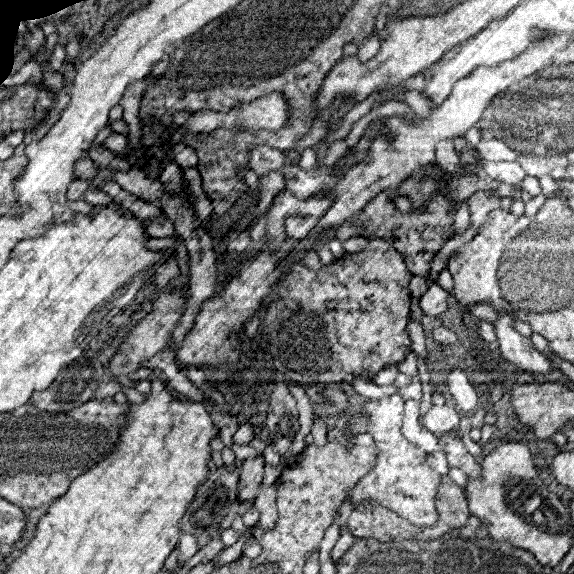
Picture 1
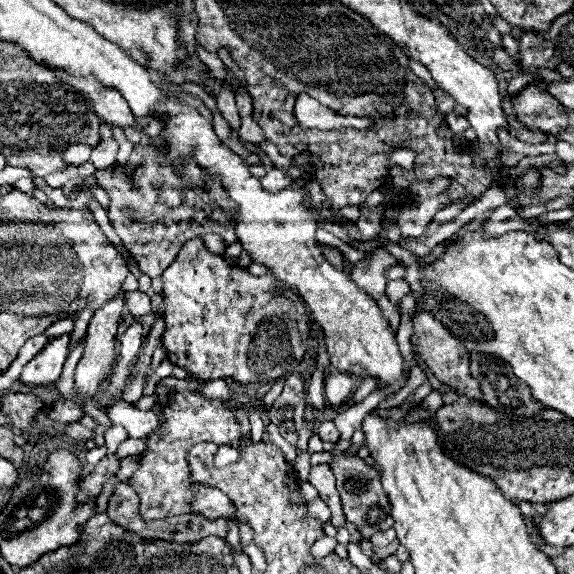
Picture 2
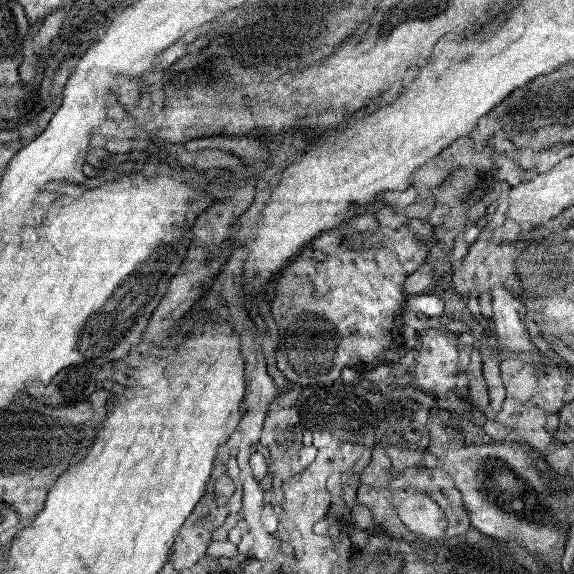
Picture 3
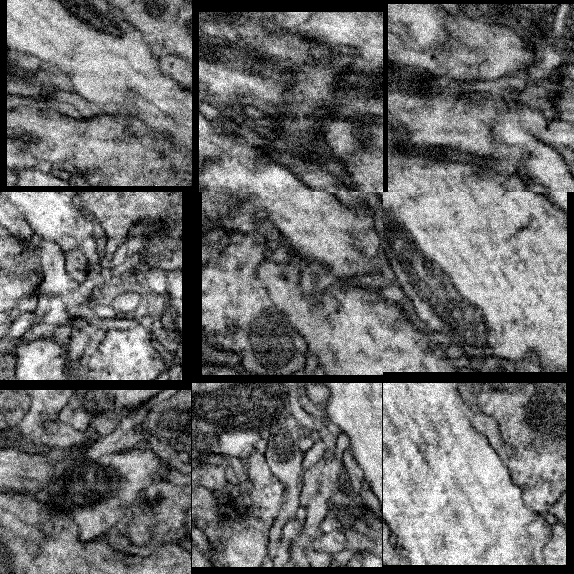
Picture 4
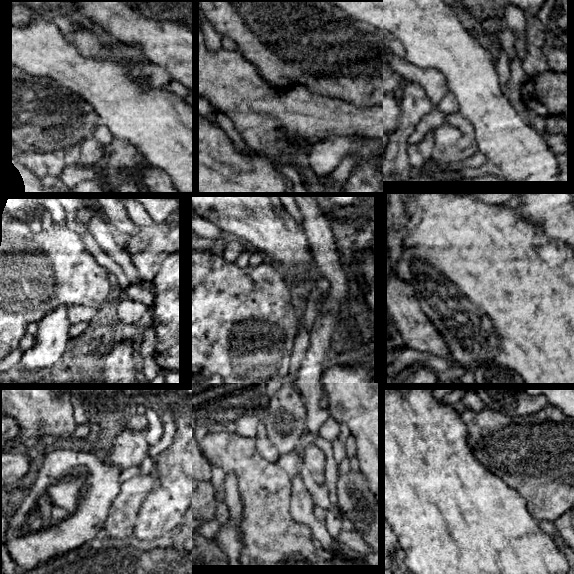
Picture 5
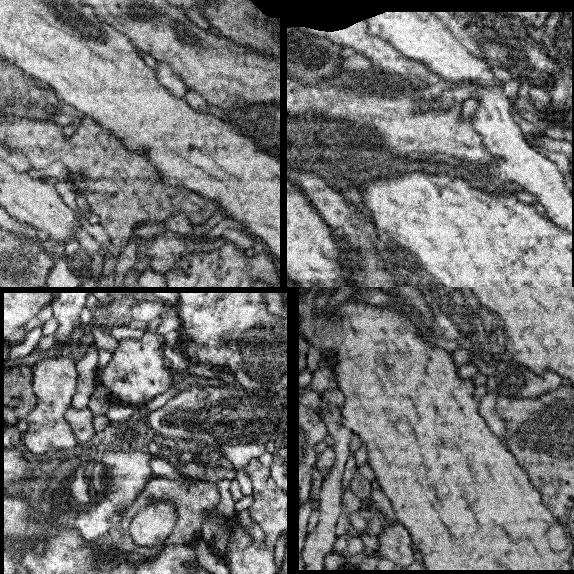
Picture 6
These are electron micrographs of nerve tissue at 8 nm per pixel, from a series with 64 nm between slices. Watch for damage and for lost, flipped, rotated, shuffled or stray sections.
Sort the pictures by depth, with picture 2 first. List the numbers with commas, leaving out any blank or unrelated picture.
2, 1, 5, 3, 6, 4

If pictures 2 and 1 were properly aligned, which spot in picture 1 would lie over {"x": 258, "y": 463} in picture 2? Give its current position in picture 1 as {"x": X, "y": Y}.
{"x": 315, "y": 463}

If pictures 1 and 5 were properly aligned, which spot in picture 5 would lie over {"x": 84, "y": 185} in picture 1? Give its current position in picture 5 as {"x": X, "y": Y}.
{"x": 481, "y": 174}

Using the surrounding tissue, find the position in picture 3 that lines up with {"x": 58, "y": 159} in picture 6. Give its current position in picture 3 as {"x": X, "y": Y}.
{"x": 508, "y": 160}

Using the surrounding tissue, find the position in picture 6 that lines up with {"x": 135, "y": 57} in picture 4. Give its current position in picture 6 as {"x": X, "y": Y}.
{"x": 122, "y": 62}

